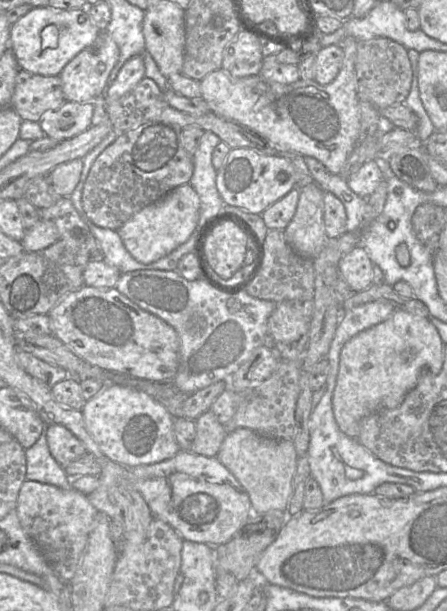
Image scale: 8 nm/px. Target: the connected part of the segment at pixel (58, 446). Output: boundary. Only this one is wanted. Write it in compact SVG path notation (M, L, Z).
M48 425L46 439L51 455L63 468L86 453L82 442L63 425Z

